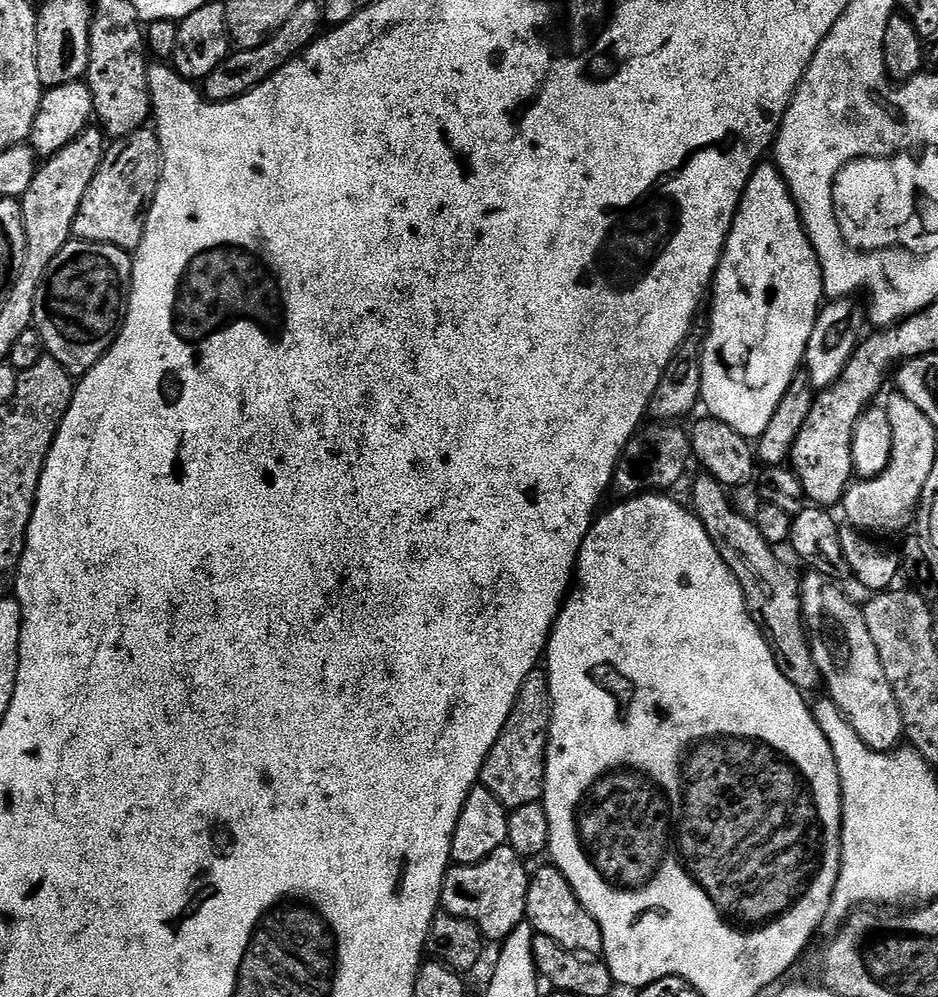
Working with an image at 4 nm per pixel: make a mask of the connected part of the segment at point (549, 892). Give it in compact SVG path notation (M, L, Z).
M555 866L540 868L531 873L526 894L526 920L532 925L533 933L554 938L568 950L582 950L586 954L600 956L604 950L602 930L598 922L582 906L582 902L574 894L570 882Z

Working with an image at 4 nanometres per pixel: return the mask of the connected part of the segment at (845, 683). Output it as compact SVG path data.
M864 615L856 620L852 616L804 616L804 626L823 687L828 687L827 699L834 701L836 709L848 719L850 726L854 726L858 738L862 738L866 746L875 752L893 751L904 734L902 714L890 690L886 670L882 670L874 638L865 635L861 640L856 640L852 633L852 628L864 629Z

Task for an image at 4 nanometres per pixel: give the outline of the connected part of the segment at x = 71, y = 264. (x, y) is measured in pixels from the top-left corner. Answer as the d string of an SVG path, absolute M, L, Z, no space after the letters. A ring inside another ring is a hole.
M75 238L68 241L66 246L62 246L62 250L58 254L58 258L54 258L50 262L50 266L44 275L44 281L40 284L40 289L36 295L36 305L34 306L34 318L36 319L34 327L38 330L38 334L42 334L42 342L47 355L55 358L60 365L70 373L74 378L82 378L91 368L96 365L104 355L112 348L112 344L116 341L116 335L120 332L121 326L124 324L124 315L128 312L128 293L132 286L132 256L125 249L114 246L113 244L99 244L98 242L86 242L85 240L77 240Z

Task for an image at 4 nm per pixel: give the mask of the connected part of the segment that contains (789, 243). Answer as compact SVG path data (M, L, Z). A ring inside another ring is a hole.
M775 163L757 164L748 179L728 241L724 243L724 256L716 269L710 300L711 296L712 321L708 324L708 337L703 337L700 353L702 366L707 370L707 378L700 384L700 399L703 407L708 407L707 415L726 422L726 426L734 426L738 434L755 441L769 425L791 380L801 371L804 352L825 299L818 254Z

